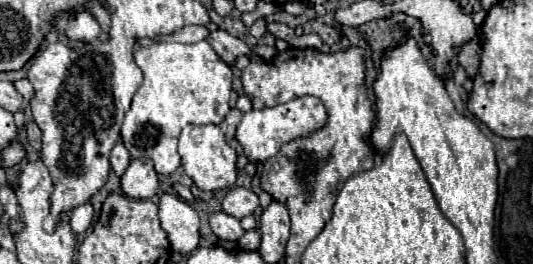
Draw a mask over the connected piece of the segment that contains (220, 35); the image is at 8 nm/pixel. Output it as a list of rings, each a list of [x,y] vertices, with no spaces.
[[[213,30],[213,32],[209,34],[207,42],[215,48],[215,52],[230,66],[234,64],[237,56],[242,55],[248,56],[253,62],[264,61],[261,57],[254,55],[242,39],[227,34],[225,30]]]

